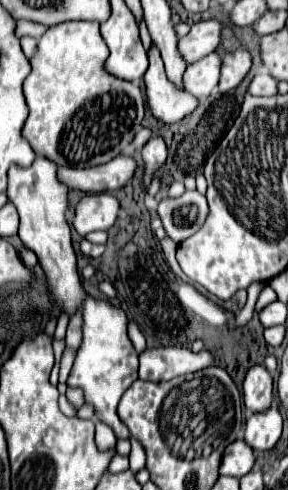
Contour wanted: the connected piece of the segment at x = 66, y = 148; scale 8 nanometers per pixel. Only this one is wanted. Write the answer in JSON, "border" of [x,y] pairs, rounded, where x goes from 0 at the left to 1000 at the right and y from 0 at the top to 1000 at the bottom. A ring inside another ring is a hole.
{"border":[[[243,43],[167,55],[132,80],[125,108],[104,116],[104,153],[83,161],[83,198],[97,243],[76,259],[76,280],[104,292],[125,316],[188,329],[208,341],[326,341],[424,316],[486,263],[507,210],[479,173],[403,161],[361,145],[375,96],[347,76],[347,51],[326,43]]]}

